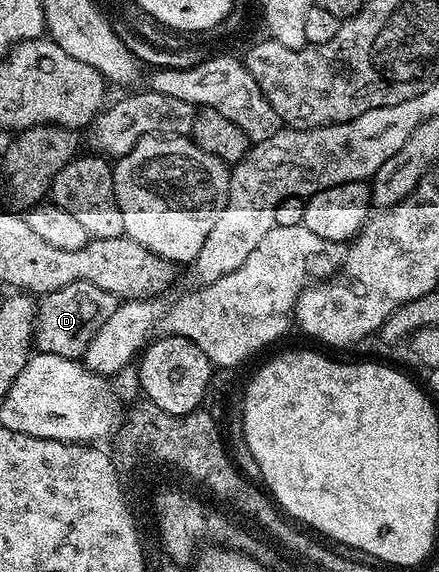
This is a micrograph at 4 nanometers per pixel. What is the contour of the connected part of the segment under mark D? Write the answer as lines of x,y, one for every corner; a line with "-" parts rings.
89,282
67,283
40,299
37,318
33,321
32,345
38,354
54,354
74,360
80,359
96,333
113,313
115,295

